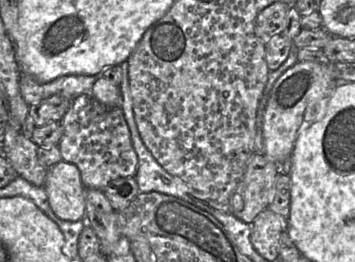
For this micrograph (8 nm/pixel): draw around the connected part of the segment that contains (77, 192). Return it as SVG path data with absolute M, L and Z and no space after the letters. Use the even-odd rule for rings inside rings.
M59 161L47 171L44 188L54 213L67 221L78 221L86 215L86 187L76 165Z

